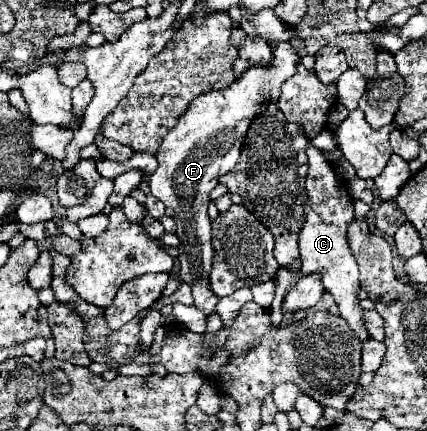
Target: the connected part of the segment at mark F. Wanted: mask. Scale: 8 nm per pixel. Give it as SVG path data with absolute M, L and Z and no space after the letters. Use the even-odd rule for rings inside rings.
M280 41L272 45L272 65L248 67L232 85L196 97L196 101L188 105L176 127L166 133L156 153L158 169L148 175L152 195L166 207L174 209L176 235L180 239L180 279L192 287L194 305L206 317L216 313L218 301L212 289L208 289L208 275L212 273L214 255L210 219L206 213L210 191L216 187L220 175L236 167L250 123L260 115L260 111L264 111L264 105L276 103L280 99L280 85L296 73L298 63L298 51L290 45L290 41Z

